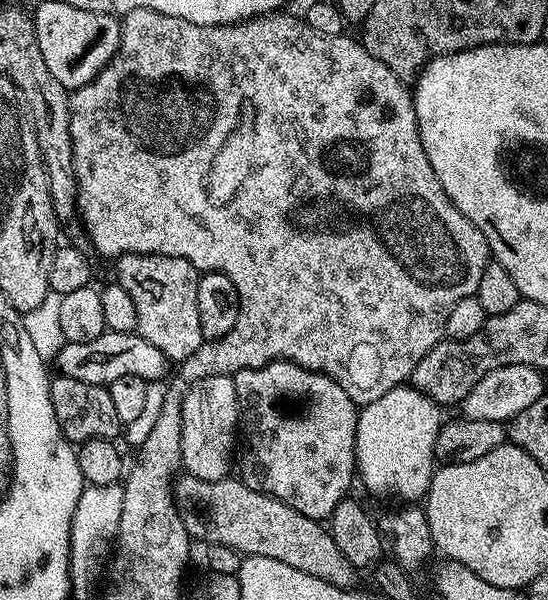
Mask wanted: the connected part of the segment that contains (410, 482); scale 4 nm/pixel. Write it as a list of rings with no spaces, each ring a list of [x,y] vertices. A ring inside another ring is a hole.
[[[412,384],[397,385],[387,395],[375,399],[375,403],[364,406],[357,415],[357,438],[355,451],[357,452],[356,476],[373,493],[381,497],[402,497],[405,503],[417,503],[429,491],[429,484],[433,478],[437,452],[435,443],[439,439],[439,431],[443,424],[442,406],[413,388]]]

